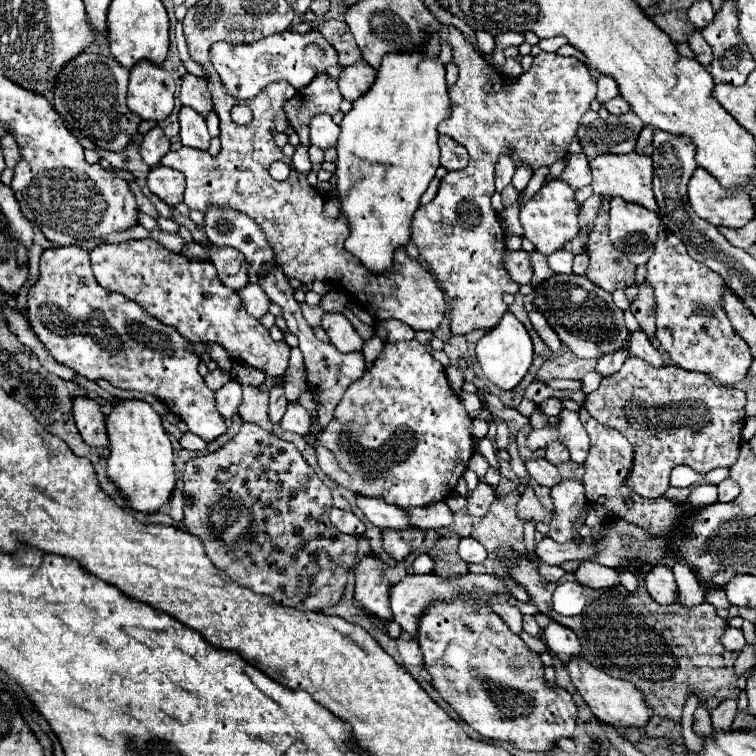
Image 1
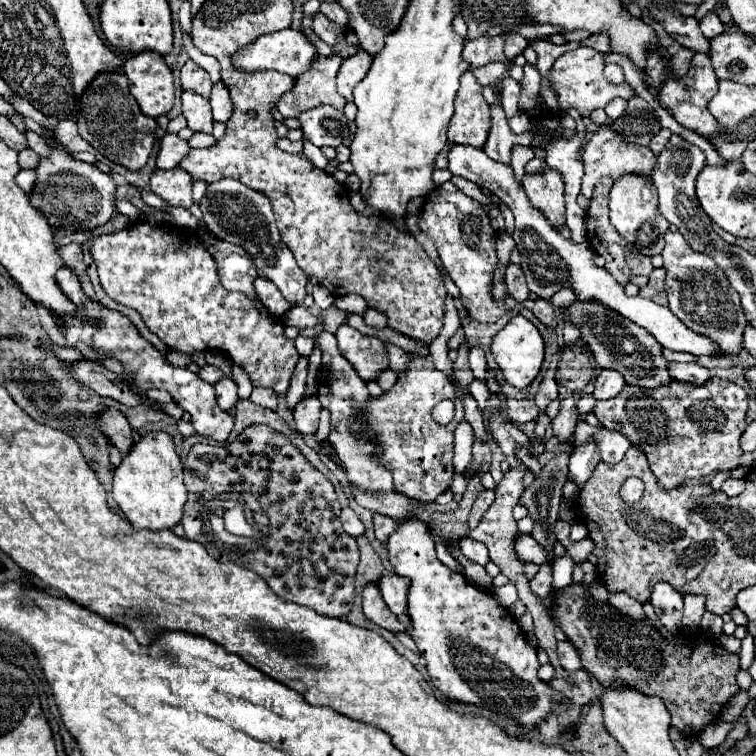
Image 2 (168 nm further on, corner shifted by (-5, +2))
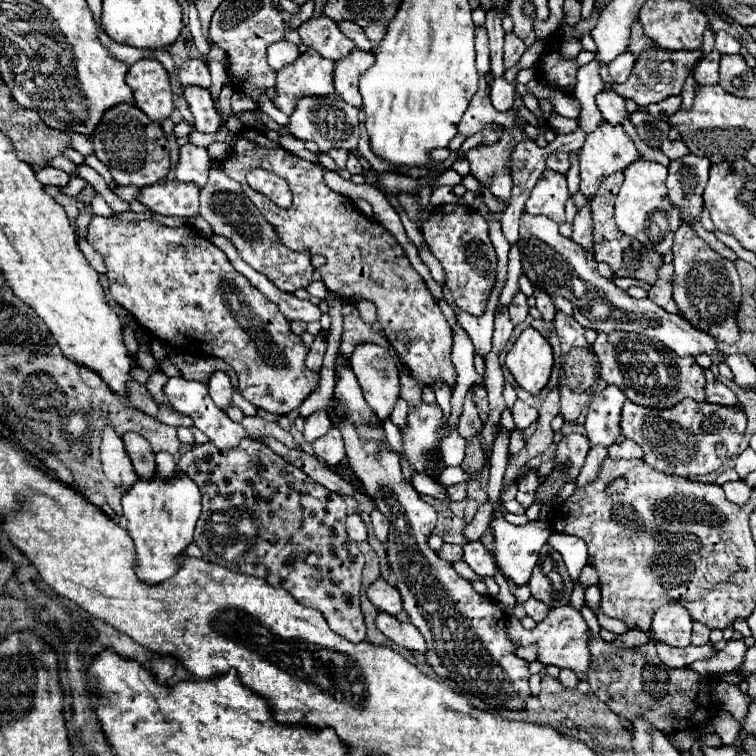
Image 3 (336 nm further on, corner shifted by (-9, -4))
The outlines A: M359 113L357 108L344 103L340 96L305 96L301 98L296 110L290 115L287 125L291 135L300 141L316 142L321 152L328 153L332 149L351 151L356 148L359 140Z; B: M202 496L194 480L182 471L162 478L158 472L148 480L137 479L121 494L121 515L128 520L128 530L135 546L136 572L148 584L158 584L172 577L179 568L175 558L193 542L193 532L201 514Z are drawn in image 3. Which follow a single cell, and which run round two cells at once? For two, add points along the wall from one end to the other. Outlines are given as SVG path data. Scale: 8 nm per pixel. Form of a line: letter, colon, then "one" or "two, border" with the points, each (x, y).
A: one
B: one

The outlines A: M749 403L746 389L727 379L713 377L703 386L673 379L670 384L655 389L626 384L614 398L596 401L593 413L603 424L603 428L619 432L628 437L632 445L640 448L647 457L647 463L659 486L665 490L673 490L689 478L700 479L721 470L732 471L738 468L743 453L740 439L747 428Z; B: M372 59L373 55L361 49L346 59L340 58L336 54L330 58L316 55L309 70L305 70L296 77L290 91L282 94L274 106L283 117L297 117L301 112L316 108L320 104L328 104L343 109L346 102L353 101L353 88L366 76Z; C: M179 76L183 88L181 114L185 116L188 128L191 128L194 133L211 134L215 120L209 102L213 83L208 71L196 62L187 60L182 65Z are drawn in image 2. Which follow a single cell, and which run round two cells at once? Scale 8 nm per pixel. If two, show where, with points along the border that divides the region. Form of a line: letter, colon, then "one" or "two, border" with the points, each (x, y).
A: one
B: two, border (343, 59), (337, 70), (336, 90), (346, 101)
C: two, border (183, 90), (190, 89), (208, 99)

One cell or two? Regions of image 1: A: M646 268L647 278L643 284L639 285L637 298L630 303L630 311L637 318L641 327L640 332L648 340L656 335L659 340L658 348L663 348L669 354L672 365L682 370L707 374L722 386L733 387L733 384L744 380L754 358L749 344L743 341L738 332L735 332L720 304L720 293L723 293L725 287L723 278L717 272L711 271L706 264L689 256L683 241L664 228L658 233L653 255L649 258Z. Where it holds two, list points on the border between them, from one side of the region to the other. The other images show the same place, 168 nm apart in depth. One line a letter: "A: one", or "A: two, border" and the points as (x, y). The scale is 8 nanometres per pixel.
A: two, border (645, 282), (651, 290), (654, 299), (656, 334)

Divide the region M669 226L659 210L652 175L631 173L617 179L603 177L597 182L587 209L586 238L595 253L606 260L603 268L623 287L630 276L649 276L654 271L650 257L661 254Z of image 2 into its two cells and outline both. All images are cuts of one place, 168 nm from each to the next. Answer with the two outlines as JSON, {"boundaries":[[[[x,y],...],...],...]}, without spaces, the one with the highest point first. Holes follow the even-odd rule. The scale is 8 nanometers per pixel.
{"boundaries":[[[[624,174],[614,179],[609,192],[609,219],[626,241],[639,247],[640,253],[652,257],[661,254],[669,226],[659,210],[659,200],[652,175]]],[[[603,177],[597,182],[594,193],[590,199],[590,206],[586,215],[586,238],[593,246],[595,253],[603,256],[606,264],[603,268],[612,274],[614,278],[624,287],[629,283],[630,276],[644,275],[649,276],[654,271],[652,261],[649,256],[640,253],[639,247],[634,246],[631,242],[626,241],[620,236],[616,227],[609,219],[609,192],[614,179]]]]}

